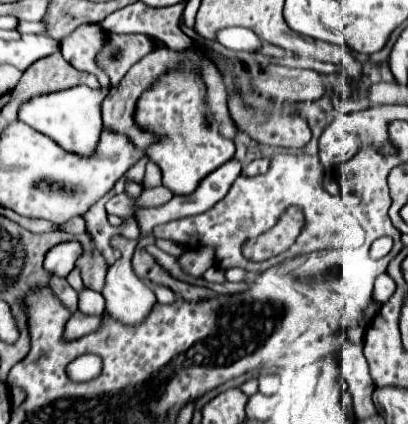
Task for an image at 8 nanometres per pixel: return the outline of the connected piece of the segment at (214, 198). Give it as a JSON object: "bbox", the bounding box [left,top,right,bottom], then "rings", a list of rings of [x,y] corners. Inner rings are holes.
{"bbox":[139,159,243,237],"rings":[[[231,159],[231,161],[223,163],[219,169],[211,171],[199,183],[199,187],[193,193],[189,193],[189,195],[175,195],[171,201],[167,201],[165,205],[159,205],[159,207],[139,207],[139,231],[141,231],[141,237],[149,237],[155,225],[161,225],[161,223],[167,223],[167,221],[173,221],[173,219],[183,219],[183,217],[199,215],[199,213],[211,209],[211,205],[215,205],[219,199],[225,197],[225,193],[229,191],[233,181],[241,175],[241,171],[243,171],[243,165],[237,159]]]}

